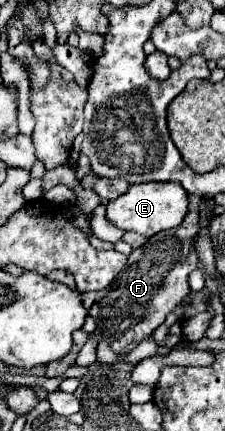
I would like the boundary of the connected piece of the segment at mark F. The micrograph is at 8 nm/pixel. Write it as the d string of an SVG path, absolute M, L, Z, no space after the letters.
M188 211L182 225L170 231L160 231L146 245L132 251L126 267L118 277L100 291L82 293L88 313L96 321L96 331L108 341L110 349L126 357L140 341L150 337L166 315L190 293L188 275L198 267L194 253L194 235L198 233L198 211Z

